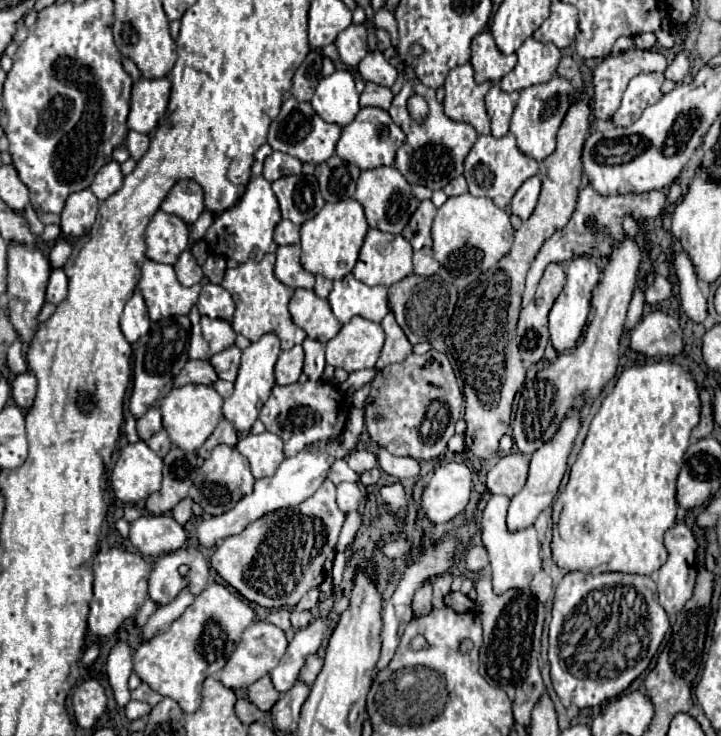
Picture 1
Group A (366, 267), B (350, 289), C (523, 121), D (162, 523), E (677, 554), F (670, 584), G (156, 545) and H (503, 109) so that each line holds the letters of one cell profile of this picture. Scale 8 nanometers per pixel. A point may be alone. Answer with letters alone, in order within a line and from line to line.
A
B
C
D G
E F
H

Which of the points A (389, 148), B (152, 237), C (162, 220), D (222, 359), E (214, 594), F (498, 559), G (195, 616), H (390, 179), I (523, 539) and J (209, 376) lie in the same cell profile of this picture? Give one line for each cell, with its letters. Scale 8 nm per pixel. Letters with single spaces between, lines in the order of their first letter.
A
B C
D
E G
F I
H
J

